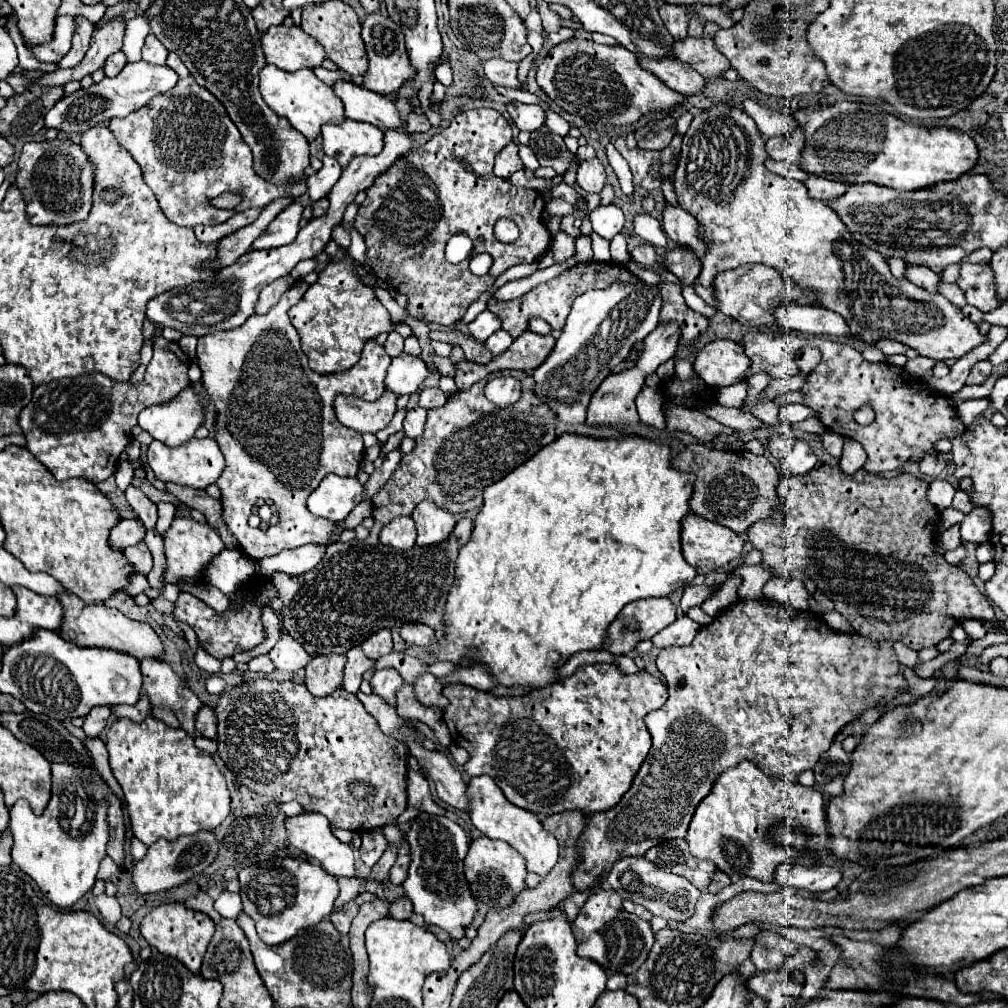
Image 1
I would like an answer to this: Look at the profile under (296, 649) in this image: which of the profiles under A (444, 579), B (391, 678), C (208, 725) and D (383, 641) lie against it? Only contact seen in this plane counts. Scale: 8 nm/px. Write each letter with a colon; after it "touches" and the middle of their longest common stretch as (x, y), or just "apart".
A: touches (297, 642)
B: apart
C: apart
D: apart

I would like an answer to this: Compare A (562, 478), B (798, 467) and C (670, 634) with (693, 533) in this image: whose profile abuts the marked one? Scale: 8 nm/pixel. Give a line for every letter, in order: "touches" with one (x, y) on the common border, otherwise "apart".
A: touches (681, 546)
B: apart
C: apart

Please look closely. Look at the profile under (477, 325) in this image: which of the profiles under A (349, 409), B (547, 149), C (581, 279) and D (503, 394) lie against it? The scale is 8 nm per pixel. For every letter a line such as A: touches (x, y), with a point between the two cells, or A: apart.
A: apart
B: apart
C: touches (497, 316)
D: apart

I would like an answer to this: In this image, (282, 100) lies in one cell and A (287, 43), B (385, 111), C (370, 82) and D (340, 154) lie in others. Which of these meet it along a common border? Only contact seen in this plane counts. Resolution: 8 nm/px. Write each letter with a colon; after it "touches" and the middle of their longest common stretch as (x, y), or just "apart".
A: touches (289, 70)
B: touches (339, 98)
C: apart
D: touches (328, 122)

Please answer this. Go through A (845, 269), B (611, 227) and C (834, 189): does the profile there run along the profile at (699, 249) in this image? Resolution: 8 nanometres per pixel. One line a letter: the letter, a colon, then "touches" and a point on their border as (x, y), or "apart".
A: touches (699, 228)
B: apart
C: apart

